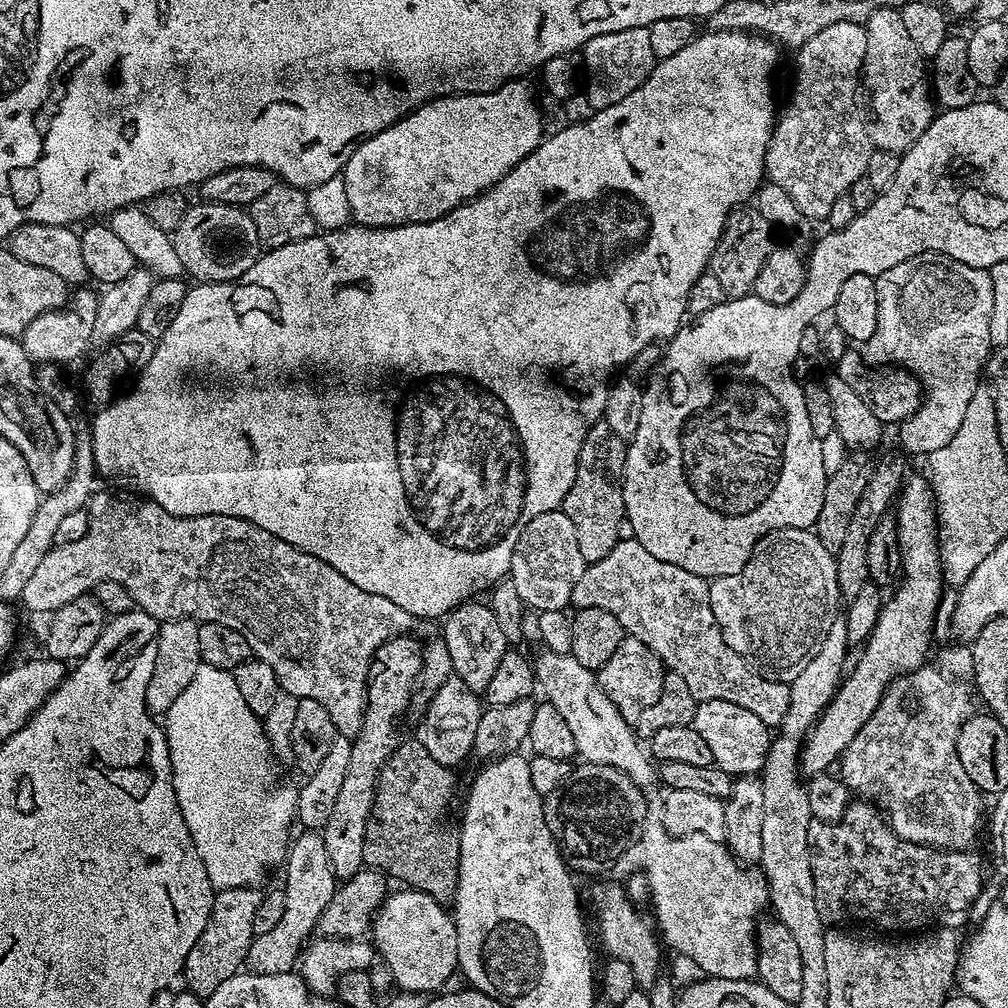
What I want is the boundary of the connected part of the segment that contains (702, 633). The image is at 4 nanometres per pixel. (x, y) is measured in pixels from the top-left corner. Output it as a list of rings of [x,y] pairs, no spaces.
[[[621,538],[617,540],[614,550],[606,554],[606,558],[591,561],[585,567],[578,582],[574,582],[570,604],[576,610],[597,608],[614,614],[614,618],[618,618],[618,622],[626,626],[627,635],[638,638],[638,642],[642,642],[655,656],[659,656],[667,671],[679,674],[698,702],[734,702],[734,706],[742,706],[745,710],[758,714],[764,724],[779,726],[788,709],[788,684],[771,684],[767,675],[754,670],[749,661],[726,646],[720,627],[716,624],[714,610],[710,610],[708,585],[709,581],[705,577],[690,574],[690,570],[682,570],[682,566],[662,562],[662,558],[654,558],[654,554],[650,554],[650,550],[646,550],[646,546],[642,546],[635,538]]]

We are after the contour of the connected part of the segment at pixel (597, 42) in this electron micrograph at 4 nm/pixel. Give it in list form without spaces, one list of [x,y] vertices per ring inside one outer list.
[[[647,28],[618,30],[590,38],[590,42],[586,42],[582,49],[582,92],[588,98],[589,109],[599,110],[622,102],[626,94],[642,86],[656,62]]]

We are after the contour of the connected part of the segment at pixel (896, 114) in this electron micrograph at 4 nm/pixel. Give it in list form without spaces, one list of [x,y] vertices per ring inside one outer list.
[[[877,9],[868,19],[866,27],[868,34],[862,76],[866,81],[866,92],[868,88],[868,104],[872,107],[868,137],[872,140],[873,149],[903,154],[910,146],[914,146],[914,142],[918,142],[918,138],[922,138],[922,134],[926,134],[934,115],[934,100],[930,95],[930,76],[926,71],[926,60],[920,55],[918,46],[914,46],[913,39],[906,32],[906,26],[902,26],[902,14],[899,10]]]

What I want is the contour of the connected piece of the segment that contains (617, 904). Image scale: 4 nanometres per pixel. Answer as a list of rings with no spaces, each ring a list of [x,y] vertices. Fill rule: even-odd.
[[[623,883],[620,884],[600,884],[592,892],[592,908],[596,911],[596,924],[600,927],[600,940],[604,943],[604,948],[609,953],[611,959],[626,962],[626,966],[632,971],[632,976],[636,980],[637,989],[647,990],[651,987],[655,980],[662,976],[660,970],[660,950],[656,946],[658,944],[658,936],[655,931],[636,913],[637,905],[628,896],[627,887]]]

